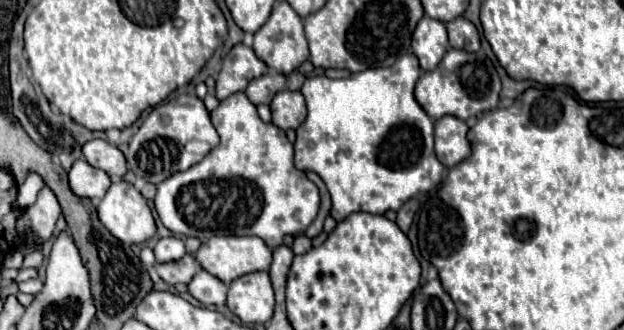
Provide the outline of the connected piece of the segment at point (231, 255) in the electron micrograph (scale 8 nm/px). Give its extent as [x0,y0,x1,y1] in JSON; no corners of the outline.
[194,235,272,285]

